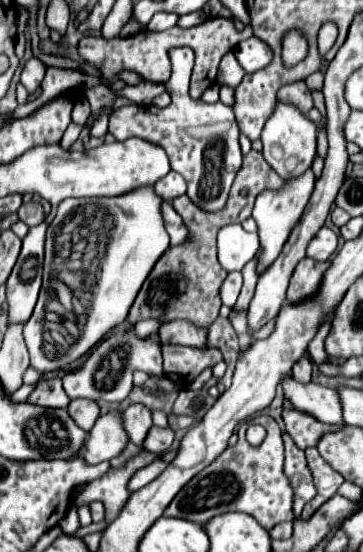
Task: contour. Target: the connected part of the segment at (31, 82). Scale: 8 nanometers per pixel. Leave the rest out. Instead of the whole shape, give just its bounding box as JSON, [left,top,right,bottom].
[20,58,46,94]

